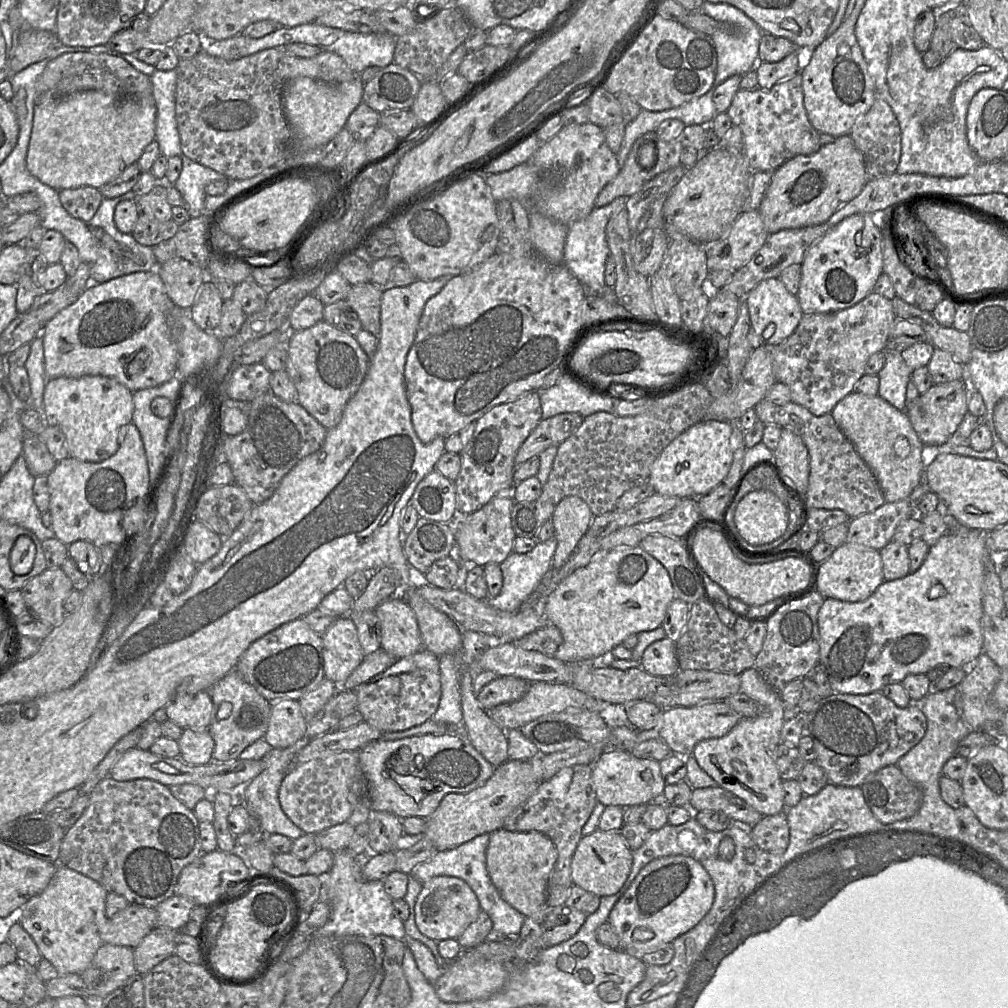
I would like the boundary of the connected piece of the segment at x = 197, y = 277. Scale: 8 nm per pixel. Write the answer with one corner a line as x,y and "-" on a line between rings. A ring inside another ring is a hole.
180,257
158,265
168,297
178,307
190,309
207,279
205,269

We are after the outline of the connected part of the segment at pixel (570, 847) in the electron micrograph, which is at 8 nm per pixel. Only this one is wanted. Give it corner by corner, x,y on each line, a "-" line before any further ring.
575,765
563,768
556,775
544,780
538,789
520,804
504,821
503,829
512,832
540,832
554,843
558,858
547,884
547,904
558,907
565,904
573,886
571,863
581,840
582,828
596,806
596,792
592,782
592,765

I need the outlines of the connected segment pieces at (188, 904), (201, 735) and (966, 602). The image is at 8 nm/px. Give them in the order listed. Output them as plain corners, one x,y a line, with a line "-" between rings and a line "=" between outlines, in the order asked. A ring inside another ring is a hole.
173,895
167,898
155,908
157,912
157,926
158,927
168,927
170,929
173,929
174,931
179,931
180,928
183,927
188,922
189,917
190,917
190,912
194,908
195,905
201,905
201,904
196,904
195,901
189,897
=
184,729
177,741
180,760
187,765
206,765
213,759
214,740
209,730
=
959,525
953,531
948,531
942,535
935,544
929,547
929,551
919,569
915,572
910,572
903,578
884,580
867,599
858,602
845,602
833,598
825,598
817,617
820,647
818,664
823,667
828,683
834,693
870,694
872,692
880,692
888,684
901,683
908,675
926,674
937,666
961,668
978,657
983,649
981,629
983,614
982,585
985,567
988,567
989,532
984,529

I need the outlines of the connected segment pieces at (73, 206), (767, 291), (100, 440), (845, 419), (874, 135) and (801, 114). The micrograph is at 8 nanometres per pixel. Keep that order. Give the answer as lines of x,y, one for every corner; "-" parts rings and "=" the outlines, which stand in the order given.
91,186
59,191
62,206
71,216
83,221
89,221
93,218
103,198
100,189
=
769,278
759,282
746,299
750,324
763,345
778,345
795,331
803,316
797,296
790,293
779,278
=
106,376
52,378
45,384
41,411
46,425
58,426
65,435
69,456
84,462
101,462
117,452
119,429
132,422
133,392
=
854,390
834,406
831,414
873,472
888,503
909,497
914,488
924,481
925,458
947,450
940,446
925,446
906,411
898,410
879,395
868,396
=
877,96
871,108
859,116
849,135
863,156
867,180
888,176
896,172
901,157
901,129
889,104
=
801,72
770,89
739,89
726,111
744,138
742,153
751,171
774,172
798,155
810,155
822,146
819,133
811,125
804,107

